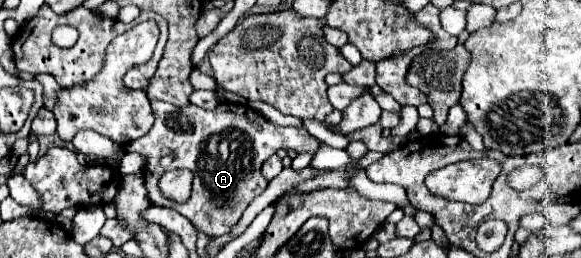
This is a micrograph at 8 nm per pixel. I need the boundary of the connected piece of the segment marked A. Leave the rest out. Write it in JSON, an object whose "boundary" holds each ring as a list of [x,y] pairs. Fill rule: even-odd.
{"boundary":[[[155,98],[149,102],[155,112],[153,128],[143,138],[125,146],[127,152],[139,152],[145,158],[147,200],[153,206],[175,208],[209,238],[229,234],[231,228],[241,220],[241,214],[249,202],[267,188],[269,182],[261,176],[265,158],[273,156],[280,149],[315,156],[321,146],[321,142],[305,128],[277,126],[245,104],[227,102],[219,104],[215,110],[203,110],[195,104],[179,108]],[[173,168],[189,168],[195,176],[193,194],[185,204],[169,202],[157,188],[159,176]]]}

